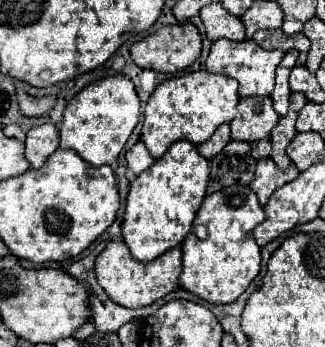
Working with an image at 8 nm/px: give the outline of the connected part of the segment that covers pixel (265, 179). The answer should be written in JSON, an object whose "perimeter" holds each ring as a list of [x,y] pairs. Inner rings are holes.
{"perimeter":[[[262,159],[262,161],[258,161],[256,177],[254,177],[254,181],[250,183],[250,187],[252,187],[252,191],[258,195],[260,205],[266,205],[268,199],[270,199],[270,195],[272,195],[278,187],[282,187],[282,185],[286,185],[288,181],[296,179],[298,173],[300,173],[300,171],[298,171],[296,165],[290,165],[288,169],[278,169],[272,159]]]}

